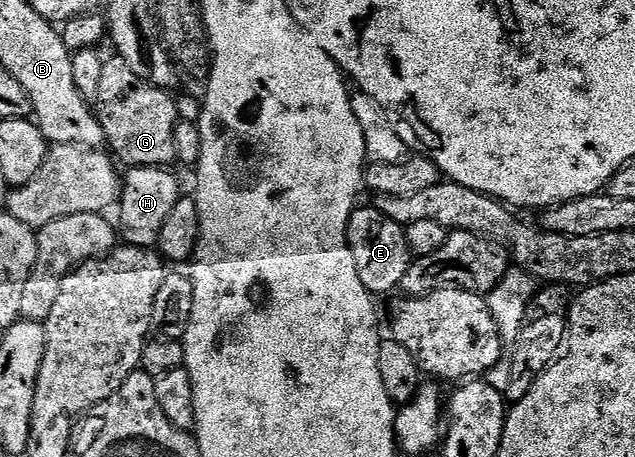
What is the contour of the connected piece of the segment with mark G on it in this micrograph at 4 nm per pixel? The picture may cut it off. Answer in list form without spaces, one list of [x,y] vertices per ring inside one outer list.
[[[111,59],[111,63],[103,62],[100,67],[103,78],[100,92],[102,131],[110,142],[109,150],[119,160],[122,158],[127,168],[169,168],[178,155],[178,139],[174,136],[178,131],[178,107],[170,96],[173,94],[136,74],[123,59]]]

